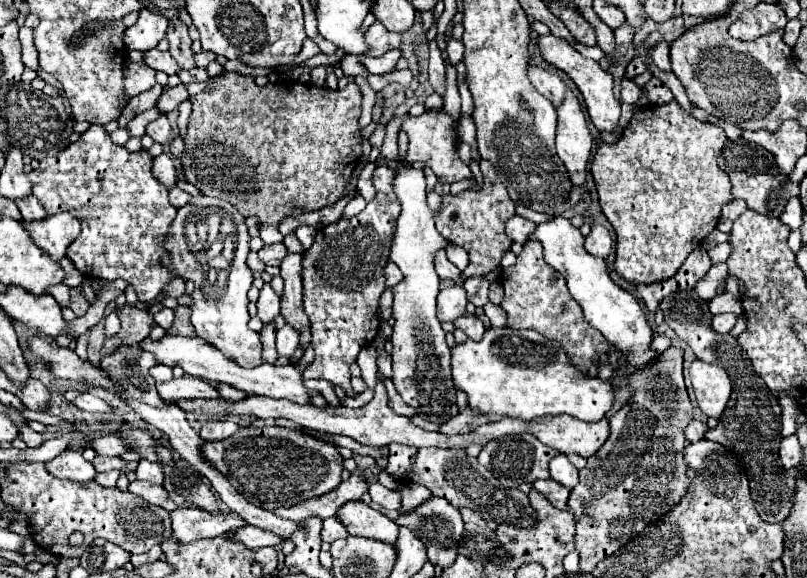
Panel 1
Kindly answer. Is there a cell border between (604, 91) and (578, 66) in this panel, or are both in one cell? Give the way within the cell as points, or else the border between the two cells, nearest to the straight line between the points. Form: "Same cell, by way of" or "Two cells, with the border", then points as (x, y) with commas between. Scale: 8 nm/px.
Same cell, by way of (599, 84)

